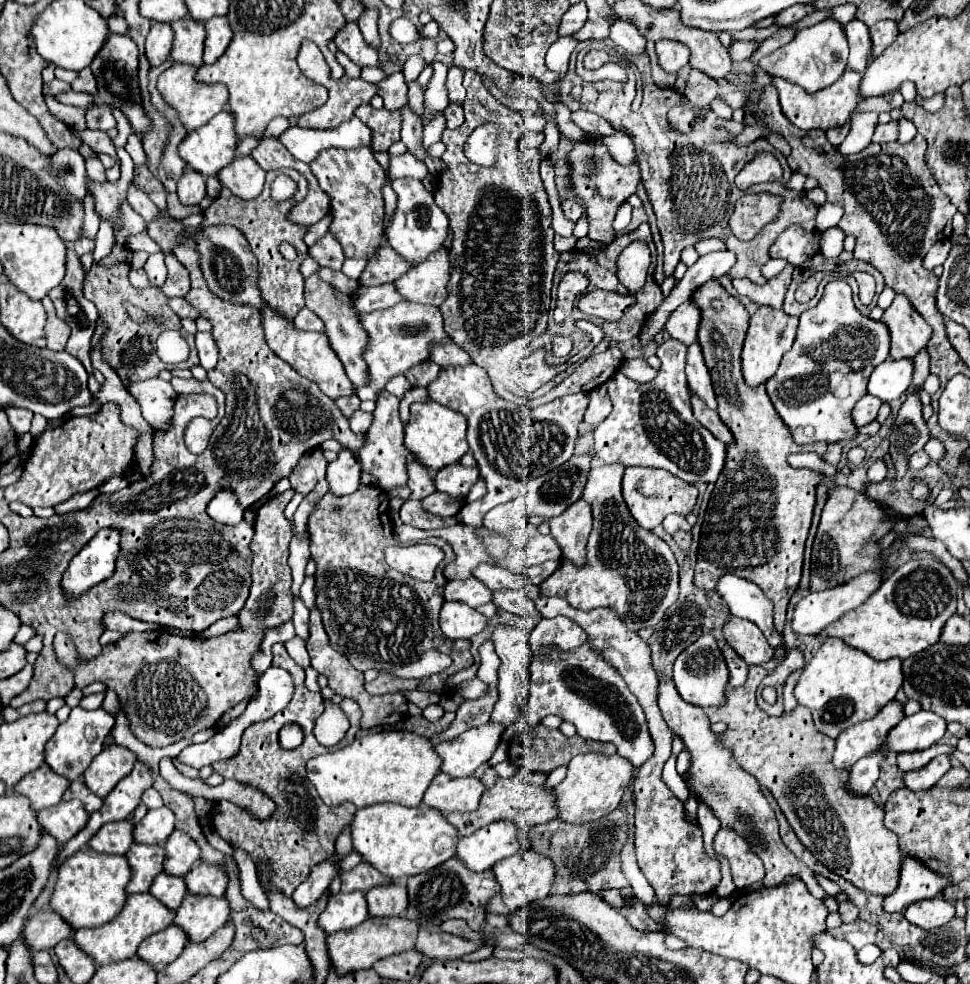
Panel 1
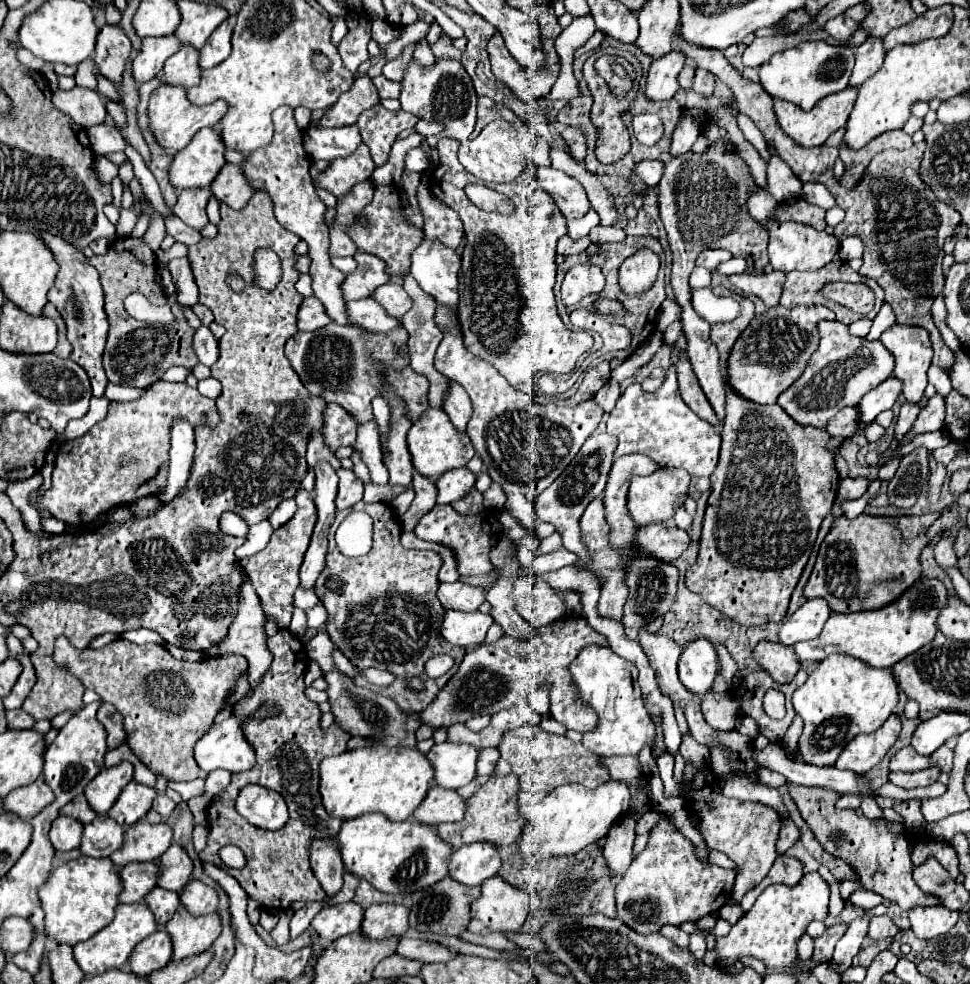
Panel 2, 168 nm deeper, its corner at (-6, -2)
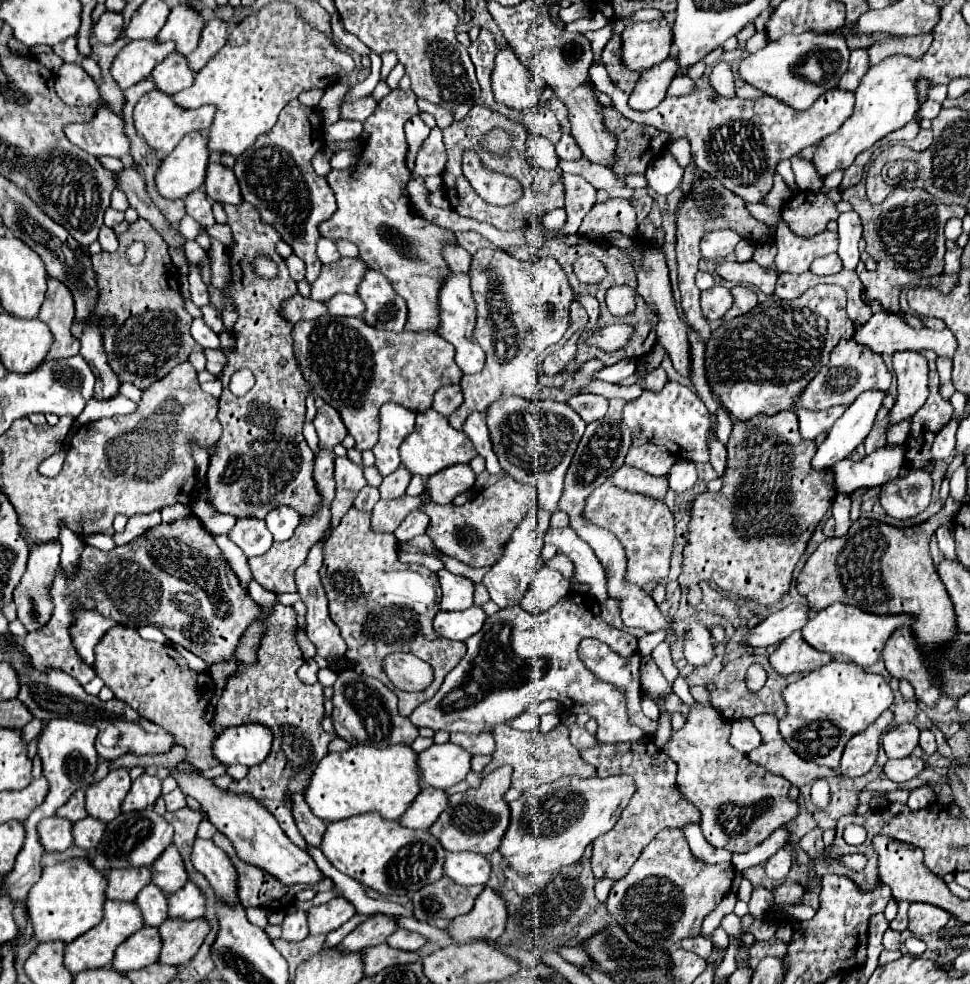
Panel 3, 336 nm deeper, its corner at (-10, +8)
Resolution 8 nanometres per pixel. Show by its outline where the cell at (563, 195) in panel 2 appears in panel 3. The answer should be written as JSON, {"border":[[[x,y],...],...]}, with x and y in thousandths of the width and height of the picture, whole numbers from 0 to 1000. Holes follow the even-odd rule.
{"border":[[[580,178],[582,186],[582,214],[585,214],[585,229],[578,233],[578,237],[595,237],[601,221],[607,216],[607,212],[613,208],[615,192],[605,186],[597,178]]]}

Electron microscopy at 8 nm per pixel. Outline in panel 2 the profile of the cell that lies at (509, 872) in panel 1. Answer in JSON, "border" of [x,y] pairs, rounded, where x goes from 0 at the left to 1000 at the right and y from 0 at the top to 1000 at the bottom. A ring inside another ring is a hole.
{"border":[[[510,889],[496,899],[496,912],[486,920],[486,938],[484,938],[481,946],[494,948],[494,950],[502,950],[508,946],[531,948],[539,942],[543,928],[547,924],[554,924],[554,920],[556,920],[556,912],[552,908],[541,908],[541,905],[529,903],[516,891]]]}

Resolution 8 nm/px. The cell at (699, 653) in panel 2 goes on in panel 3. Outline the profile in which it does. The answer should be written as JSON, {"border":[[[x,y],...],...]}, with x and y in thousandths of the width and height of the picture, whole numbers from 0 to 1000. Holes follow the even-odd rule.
{"border":[[[712,633],[706,647],[706,670],[714,678],[725,678],[737,668],[733,641],[727,635]]]}

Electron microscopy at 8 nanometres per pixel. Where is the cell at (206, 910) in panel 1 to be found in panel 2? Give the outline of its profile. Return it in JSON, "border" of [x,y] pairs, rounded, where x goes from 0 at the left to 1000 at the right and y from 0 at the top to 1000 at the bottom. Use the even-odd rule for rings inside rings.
{"border":[[[189,922],[180,926],[176,936],[170,940],[170,946],[178,958],[178,977],[203,971],[213,966],[228,948],[228,936],[224,928],[211,932],[199,932],[191,928]]]}

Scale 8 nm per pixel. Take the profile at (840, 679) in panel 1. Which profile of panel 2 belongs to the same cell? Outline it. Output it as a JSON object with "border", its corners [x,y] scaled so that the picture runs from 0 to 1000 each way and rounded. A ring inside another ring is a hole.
{"border":[[[865,664],[855,666],[834,686],[832,694],[818,704],[820,725],[828,731],[828,745],[824,749],[824,759],[822,759],[826,771],[834,777],[844,777],[844,779],[861,777],[869,759],[888,745],[904,743],[912,735],[912,731],[919,727],[923,716],[925,716],[925,694],[921,690],[919,680],[900,680],[890,676],[888,672],[881,672],[881,668],[875,668],[875,666],[865,666]]]}

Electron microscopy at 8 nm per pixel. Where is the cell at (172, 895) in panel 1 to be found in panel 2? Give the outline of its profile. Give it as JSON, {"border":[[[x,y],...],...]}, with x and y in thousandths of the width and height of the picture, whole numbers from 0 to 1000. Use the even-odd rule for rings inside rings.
{"border":[[[156,903],[154,910],[149,910],[149,918],[156,924],[156,928],[162,932],[162,944],[166,946],[168,940],[178,932],[178,928],[185,922],[185,910],[170,903]]]}

